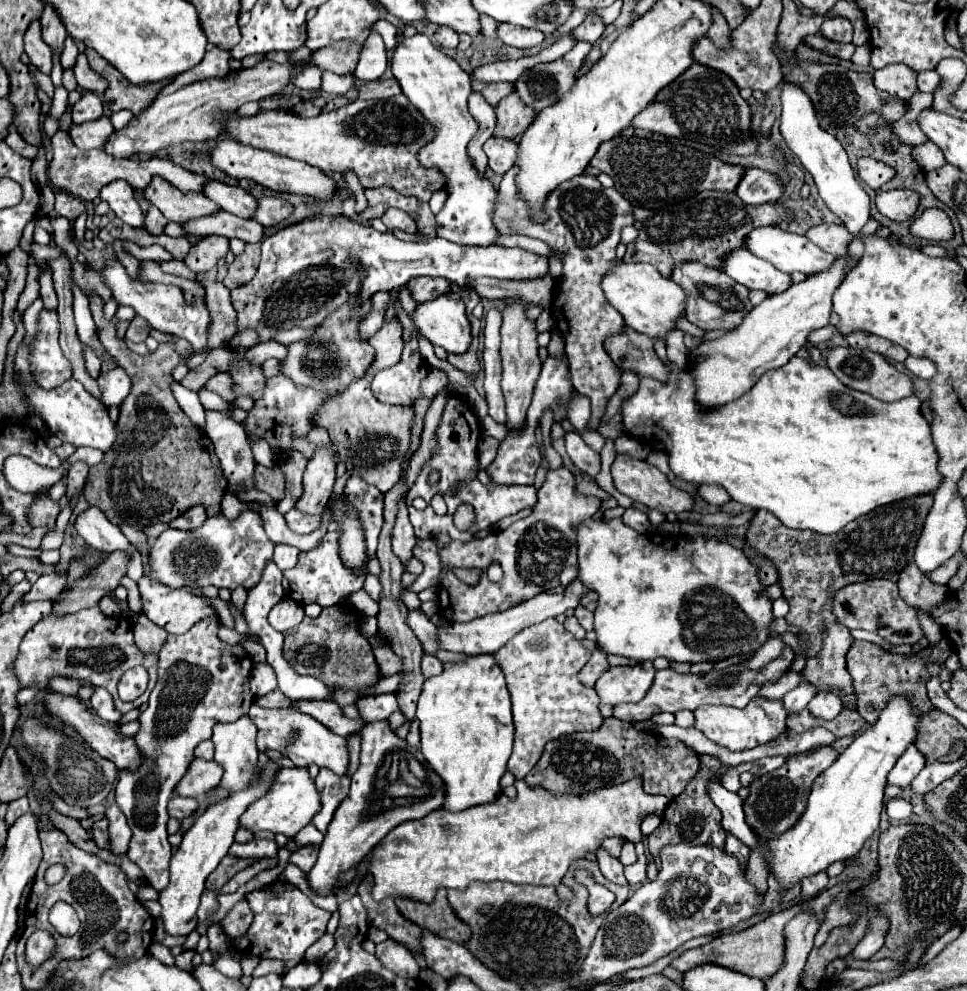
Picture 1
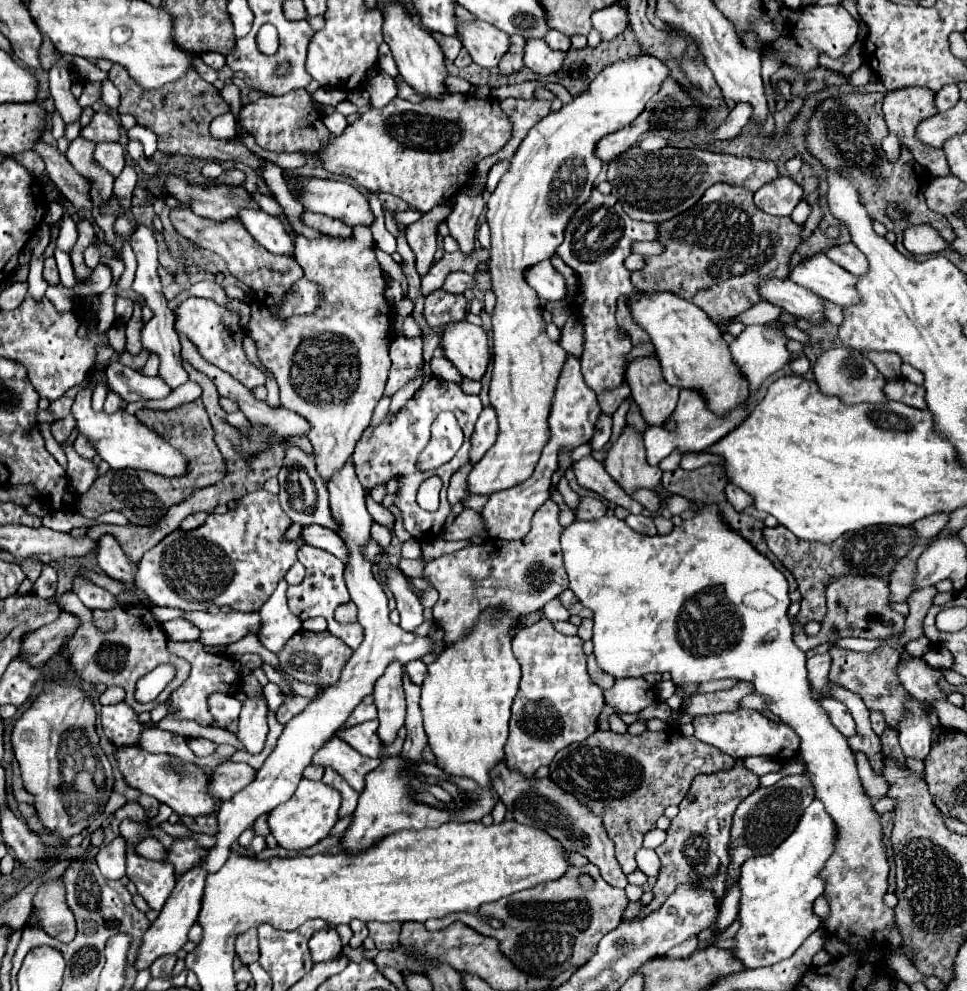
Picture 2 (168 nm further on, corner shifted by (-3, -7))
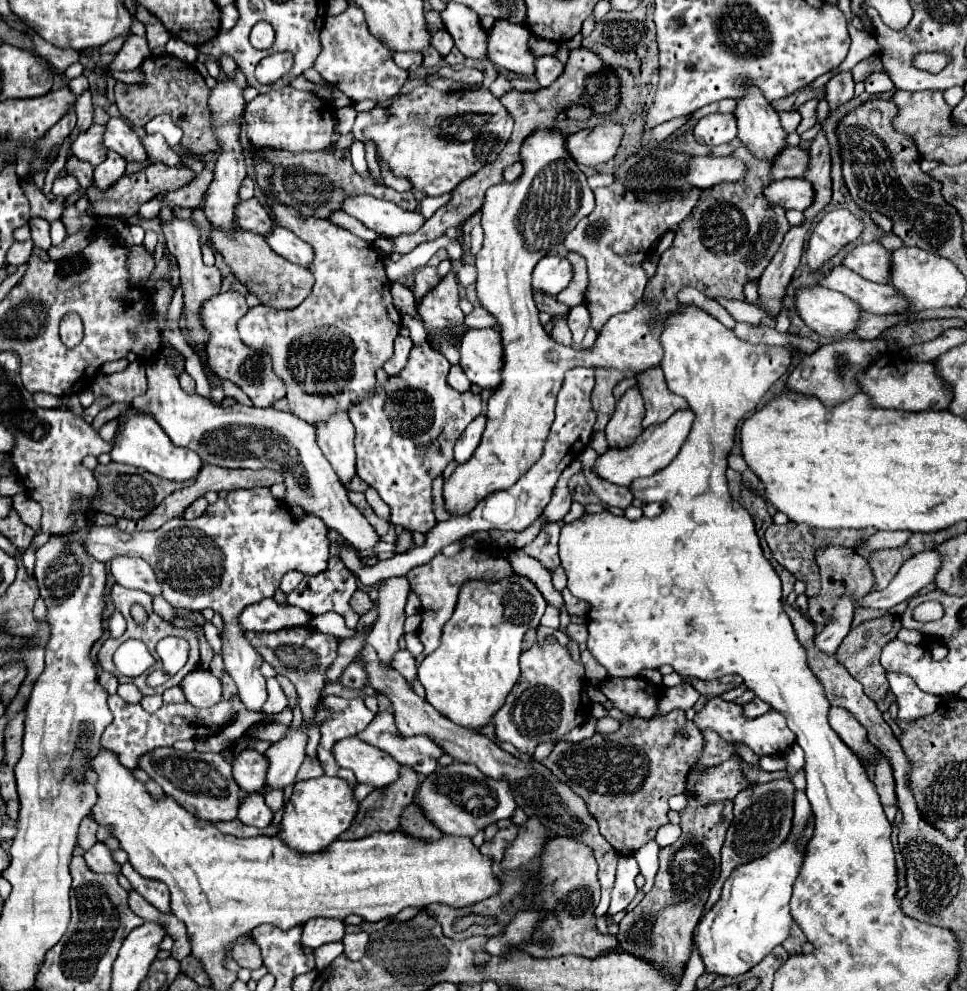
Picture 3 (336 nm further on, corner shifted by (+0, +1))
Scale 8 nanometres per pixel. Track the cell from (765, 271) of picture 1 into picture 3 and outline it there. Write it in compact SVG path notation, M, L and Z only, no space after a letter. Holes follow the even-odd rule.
M802 286L794 294L798 316L816 334L836 340L854 330L860 308L844 294L822 286Z

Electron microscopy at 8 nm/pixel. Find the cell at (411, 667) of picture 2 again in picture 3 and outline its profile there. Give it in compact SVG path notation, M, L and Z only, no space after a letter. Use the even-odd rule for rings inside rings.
M408 650L396 652L396 656L392 658L392 666L394 666L394 670L398 670L408 682L414 682L414 680L416 680L416 658L414 658Z

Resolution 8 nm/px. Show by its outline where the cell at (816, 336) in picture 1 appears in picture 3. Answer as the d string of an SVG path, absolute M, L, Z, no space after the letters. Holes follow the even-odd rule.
M718 300L732 316L736 322L748 322L748 324L760 324L762 320L776 318L770 312L762 310L760 306L748 304L748 302L730 302L730 300Z

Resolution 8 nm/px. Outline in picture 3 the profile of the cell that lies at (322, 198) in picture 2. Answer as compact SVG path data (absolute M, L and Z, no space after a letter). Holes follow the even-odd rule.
M368 194L348 196L342 204L342 210L380 236L388 238L396 238L404 232L414 232L416 228L420 228L420 224L424 224L424 218L416 210L408 212L388 200L380 200Z

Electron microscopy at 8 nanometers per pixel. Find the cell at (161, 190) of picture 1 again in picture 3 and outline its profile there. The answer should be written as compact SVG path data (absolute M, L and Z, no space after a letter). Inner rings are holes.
M210 226L208 238L212 248L224 256L224 262L230 266L236 280L242 282L248 288L248 292L252 292L262 304L272 308L296 308L310 294L314 284L314 276L310 274L310 270L298 264L290 264L288 260L272 252L272 248L268 248L266 240L260 234L242 228L224 230Z

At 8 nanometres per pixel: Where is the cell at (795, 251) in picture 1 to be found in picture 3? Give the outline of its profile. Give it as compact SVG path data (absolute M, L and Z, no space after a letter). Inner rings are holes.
M842 264L824 272L820 286L842 292L844 296L860 304L862 310L872 314L898 314L906 310L908 304L902 296L898 296L896 290L890 290L888 284L870 282Z

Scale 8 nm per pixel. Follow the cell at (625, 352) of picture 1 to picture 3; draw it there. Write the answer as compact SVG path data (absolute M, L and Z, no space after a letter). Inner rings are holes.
M660 366L642 370L636 376L636 384L638 384L638 390L640 390L640 394L644 398L644 406L646 406L646 416L642 422L644 428L648 428L650 424L668 420L668 416L672 416L672 412L688 406L682 396L676 396L674 392L668 390Z

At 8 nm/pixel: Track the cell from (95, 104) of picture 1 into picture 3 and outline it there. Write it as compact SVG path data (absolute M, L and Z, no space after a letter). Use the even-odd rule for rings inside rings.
M110 118L106 122L104 146L124 156L128 162L146 162L148 154L136 136L136 132L122 118Z

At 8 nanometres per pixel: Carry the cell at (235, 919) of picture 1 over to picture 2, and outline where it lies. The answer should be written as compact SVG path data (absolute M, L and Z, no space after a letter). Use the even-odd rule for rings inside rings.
M253 928L251 932L245 932L237 938L235 942L235 952L239 956L239 960L249 966L253 962L259 960L259 948L257 948L257 930Z

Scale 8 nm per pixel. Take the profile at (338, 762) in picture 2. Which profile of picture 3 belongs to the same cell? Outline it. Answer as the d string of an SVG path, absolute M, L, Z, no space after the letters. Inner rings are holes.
M356 736L336 742L332 754L340 768L348 768L354 772L358 784L384 788L392 784L398 776L400 764L392 760L392 756L380 752L378 748L372 748L370 744L358 740Z

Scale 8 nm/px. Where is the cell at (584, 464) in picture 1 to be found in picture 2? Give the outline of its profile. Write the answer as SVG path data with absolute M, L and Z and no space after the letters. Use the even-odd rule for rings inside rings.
M585 456L579 462L575 462L573 472L577 476L577 482L583 488L597 492L599 496L613 502L615 506L623 506L631 514L641 514L643 512L643 506L637 504L631 496L627 496L623 492L623 488L619 488L619 484L615 484L615 480L611 480L605 466L599 464L593 456Z

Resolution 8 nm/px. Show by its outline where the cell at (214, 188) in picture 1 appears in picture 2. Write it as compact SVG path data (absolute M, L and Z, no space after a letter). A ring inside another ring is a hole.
M245 208L245 210L241 210L239 220L249 230L249 234L271 254L293 256L293 240L279 218L263 212L263 210Z

